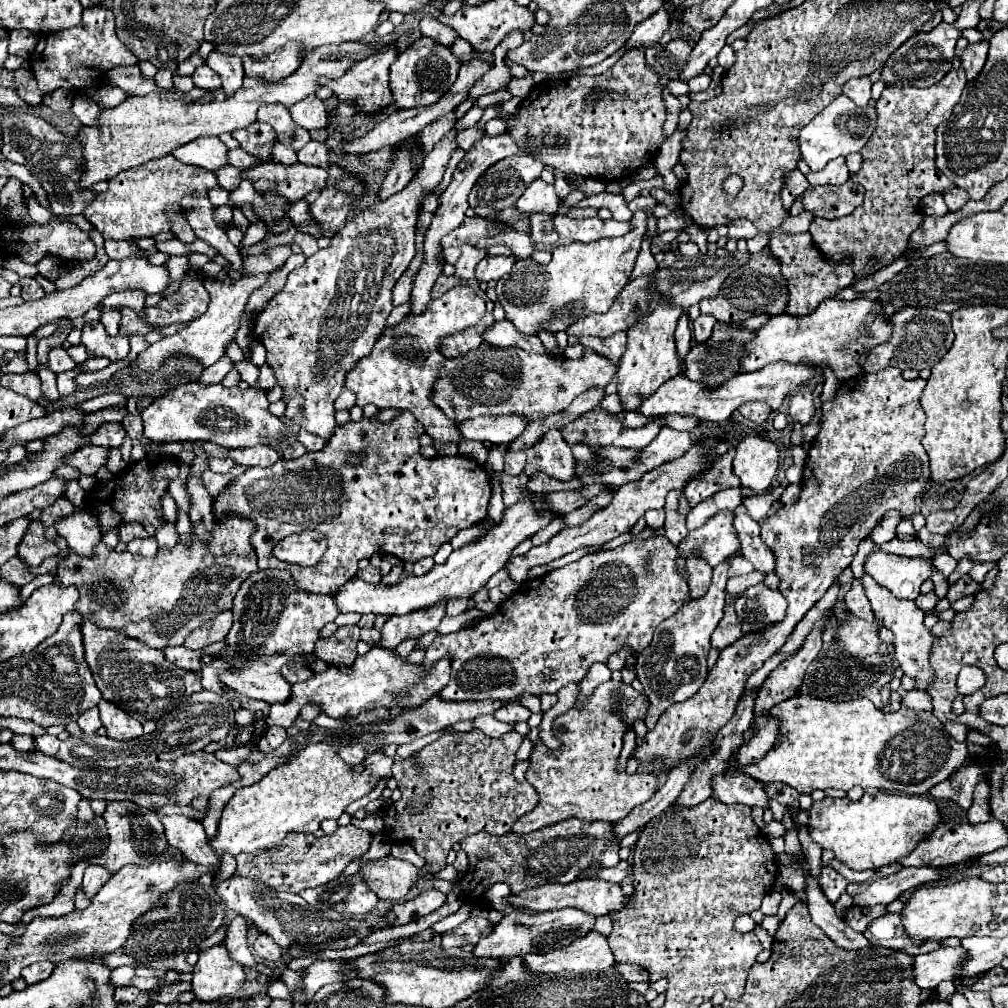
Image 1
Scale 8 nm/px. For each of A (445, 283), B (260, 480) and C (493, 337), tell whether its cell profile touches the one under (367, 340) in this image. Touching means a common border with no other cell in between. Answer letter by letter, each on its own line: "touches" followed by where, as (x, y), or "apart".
A: apart
B: touches (332, 434)
C: apart

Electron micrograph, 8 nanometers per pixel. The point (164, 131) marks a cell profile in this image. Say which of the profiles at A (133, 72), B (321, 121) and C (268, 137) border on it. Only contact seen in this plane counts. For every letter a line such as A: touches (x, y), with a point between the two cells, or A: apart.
A: touches (142, 94)
B: touches (301, 100)
C: touches (244, 127)

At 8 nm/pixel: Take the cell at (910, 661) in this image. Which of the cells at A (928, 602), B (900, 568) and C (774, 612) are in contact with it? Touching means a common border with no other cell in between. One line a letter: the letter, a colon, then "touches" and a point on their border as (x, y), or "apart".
A: touches (919, 607)
B: touches (887, 588)
C: apart

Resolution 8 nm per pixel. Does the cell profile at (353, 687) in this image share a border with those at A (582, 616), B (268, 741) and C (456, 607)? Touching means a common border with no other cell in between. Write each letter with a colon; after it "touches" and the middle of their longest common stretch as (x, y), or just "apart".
A: touches (449, 671)
B: touches (277, 725)
C: apart

